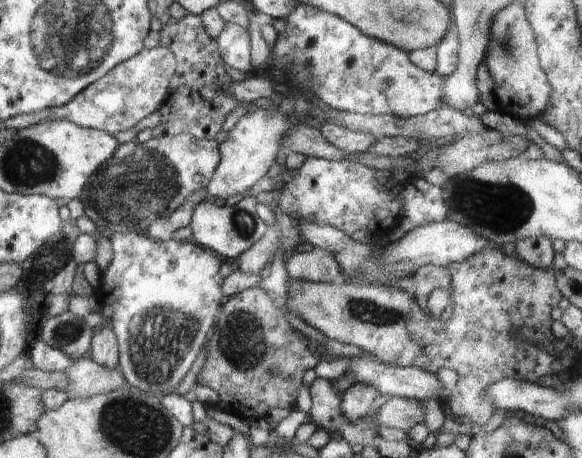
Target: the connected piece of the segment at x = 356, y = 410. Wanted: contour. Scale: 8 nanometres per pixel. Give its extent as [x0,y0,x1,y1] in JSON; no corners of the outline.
[340,383,380,421]

